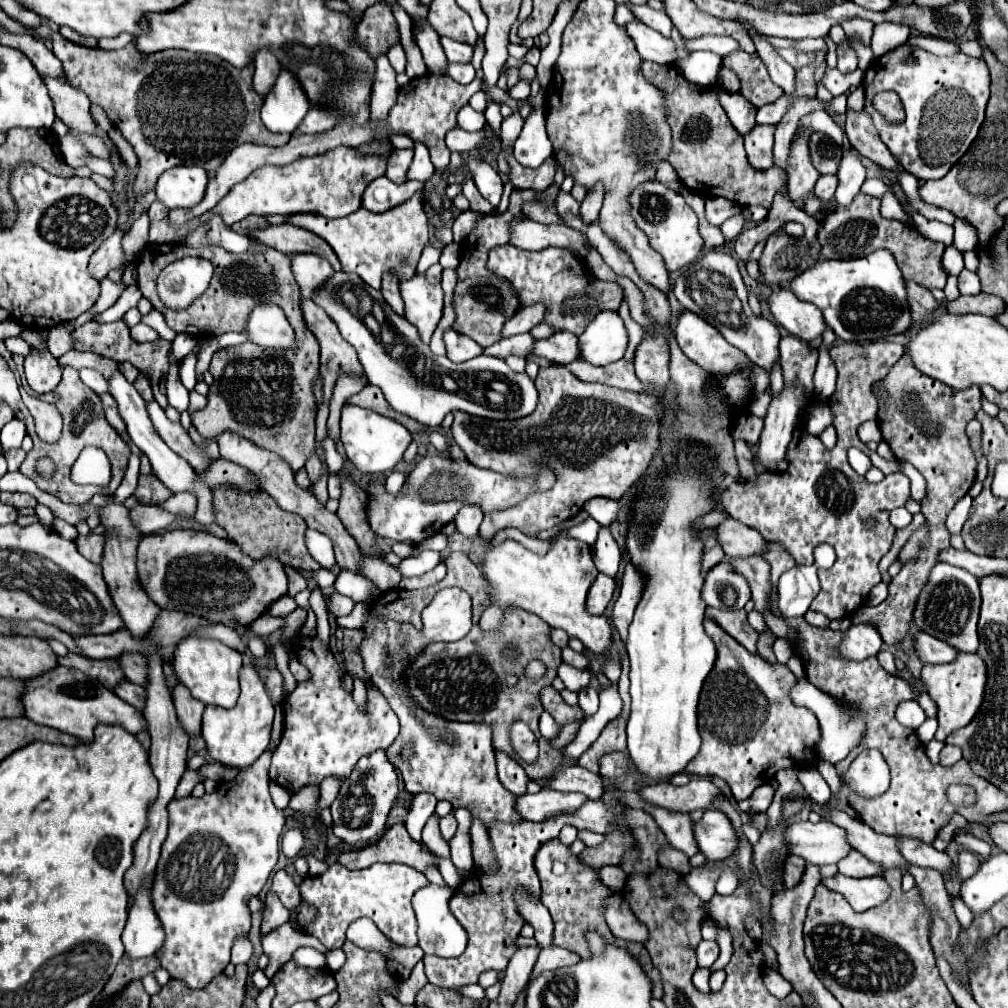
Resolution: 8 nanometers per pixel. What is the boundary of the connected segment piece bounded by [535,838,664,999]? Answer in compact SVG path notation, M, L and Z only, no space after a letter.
M557 838L545 842L539 850L537 850L537 856L535 856L535 870L539 874L539 880L541 880L541 902L549 908L551 916L553 916L553 922L555 922L555 932L553 932L553 946L559 946L559 948L565 948L569 952L575 952L579 954L581 958L589 956L589 950L587 950L587 942L585 942L585 932L587 930L597 930L599 934L603 934L609 942L615 942L615 944L621 944L623 948L627 948L633 956L637 956L637 960L643 964L645 972L651 976L653 982L652 996L655 999L662 999L663 997L663 985L661 983L661 976L657 974L657 968L653 968L651 964L651 958L647 956L647 950L645 946L641 948L641 944L637 942L623 942L623 940L617 940L613 938L613 934L609 932L607 924L605 924L605 918L603 918L603 900L607 896L611 896L613 892L609 892L607 888L603 888L597 880L597 870L591 870L587 868L585 864L579 862L577 856L569 854L569 848L565 844L561 844Z

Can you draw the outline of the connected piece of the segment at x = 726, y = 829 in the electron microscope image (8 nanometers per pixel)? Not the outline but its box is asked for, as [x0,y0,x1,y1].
[695,810,737,862]

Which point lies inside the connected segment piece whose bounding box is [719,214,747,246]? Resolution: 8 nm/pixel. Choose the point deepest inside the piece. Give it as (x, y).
(731, 228)

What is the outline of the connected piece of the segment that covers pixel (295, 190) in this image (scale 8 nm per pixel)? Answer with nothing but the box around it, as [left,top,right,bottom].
[149,146,387,244]

